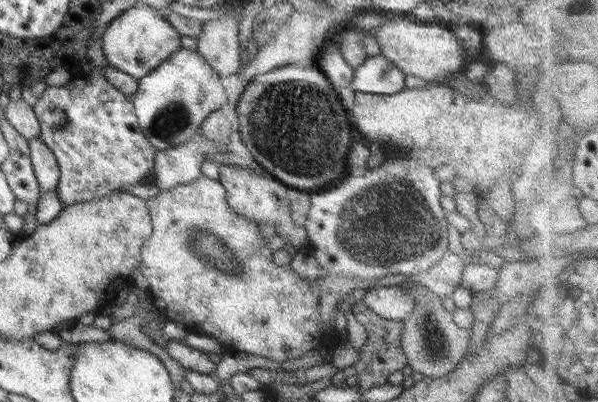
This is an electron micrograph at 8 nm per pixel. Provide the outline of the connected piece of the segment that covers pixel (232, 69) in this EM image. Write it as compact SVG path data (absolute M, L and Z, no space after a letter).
M232 17L201 22L196 50L221 77L234 75L240 67L239 21Z

